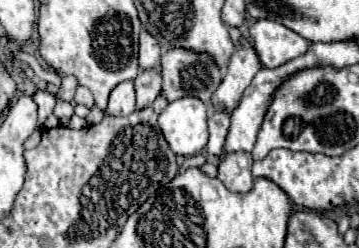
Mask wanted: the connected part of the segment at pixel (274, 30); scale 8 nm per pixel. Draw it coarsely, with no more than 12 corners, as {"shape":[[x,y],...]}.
{"shape":[[269,19],[249,27],[261,65],[275,69],[309,49],[289,27]]}

